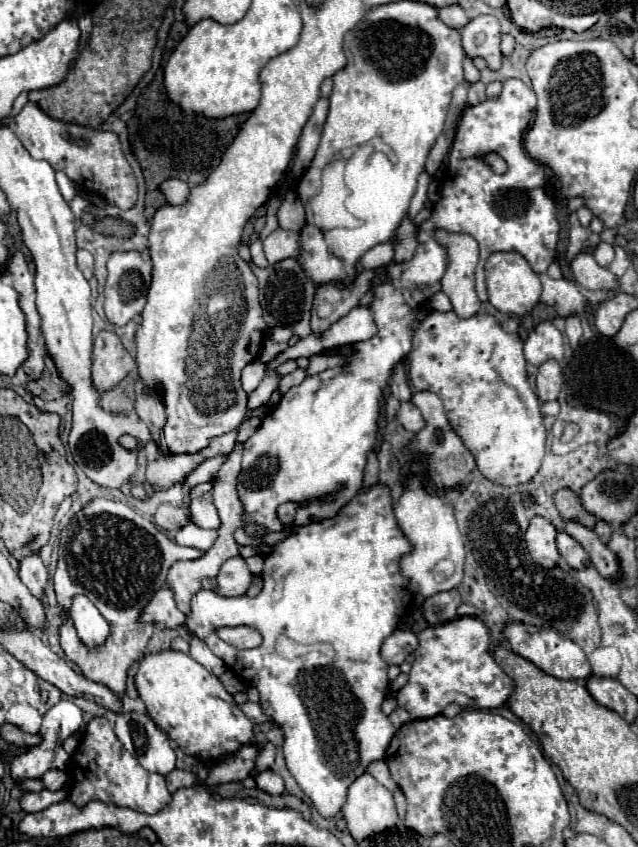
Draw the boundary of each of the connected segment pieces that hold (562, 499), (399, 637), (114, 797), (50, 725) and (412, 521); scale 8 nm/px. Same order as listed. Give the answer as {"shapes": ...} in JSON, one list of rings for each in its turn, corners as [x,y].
{"shapes":[[[[559,489],[555,493],[555,505],[557,505],[557,509],[559,509],[563,519],[577,521],[577,523],[585,525],[587,529],[593,529],[595,523],[597,523],[597,517],[583,509],[579,497],[571,489]]],[[[397,629],[381,645],[381,657],[389,665],[401,665],[417,649],[417,635],[413,631]]],[[[93,717],[91,723],[83,729],[81,743],[71,755],[67,775],[67,799],[71,803],[77,803],[77,807],[83,807],[89,801],[101,801],[153,815],[165,805],[169,805],[171,799],[171,793],[165,785],[165,777],[145,771],[141,763],[137,763],[137,759],[129,755],[129,751],[125,751],[113,731],[113,725],[105,717]]],[[[63,699],[43,717],[41,735],[45,751],[61,751],[61,743],[69,735],[81,731],[81,727],[83,727],[83,711],[73,701]]],[[[411,477],[407,489],[403,491],[395,507],[395,519],[397,519],[397,527],[403,531],[405,539],[409,539],[411,545],[411,551],[401,555],[399,567],[401,567],[401,575],[409,579],[409,591],[413,595],[413,601],[421,605],[425,599],[441,591],[457,589],[463,579],[465,547],[461,533],[457,529],[453,507],[447,505],[441,497],[427,493],[419,477]]]]}

